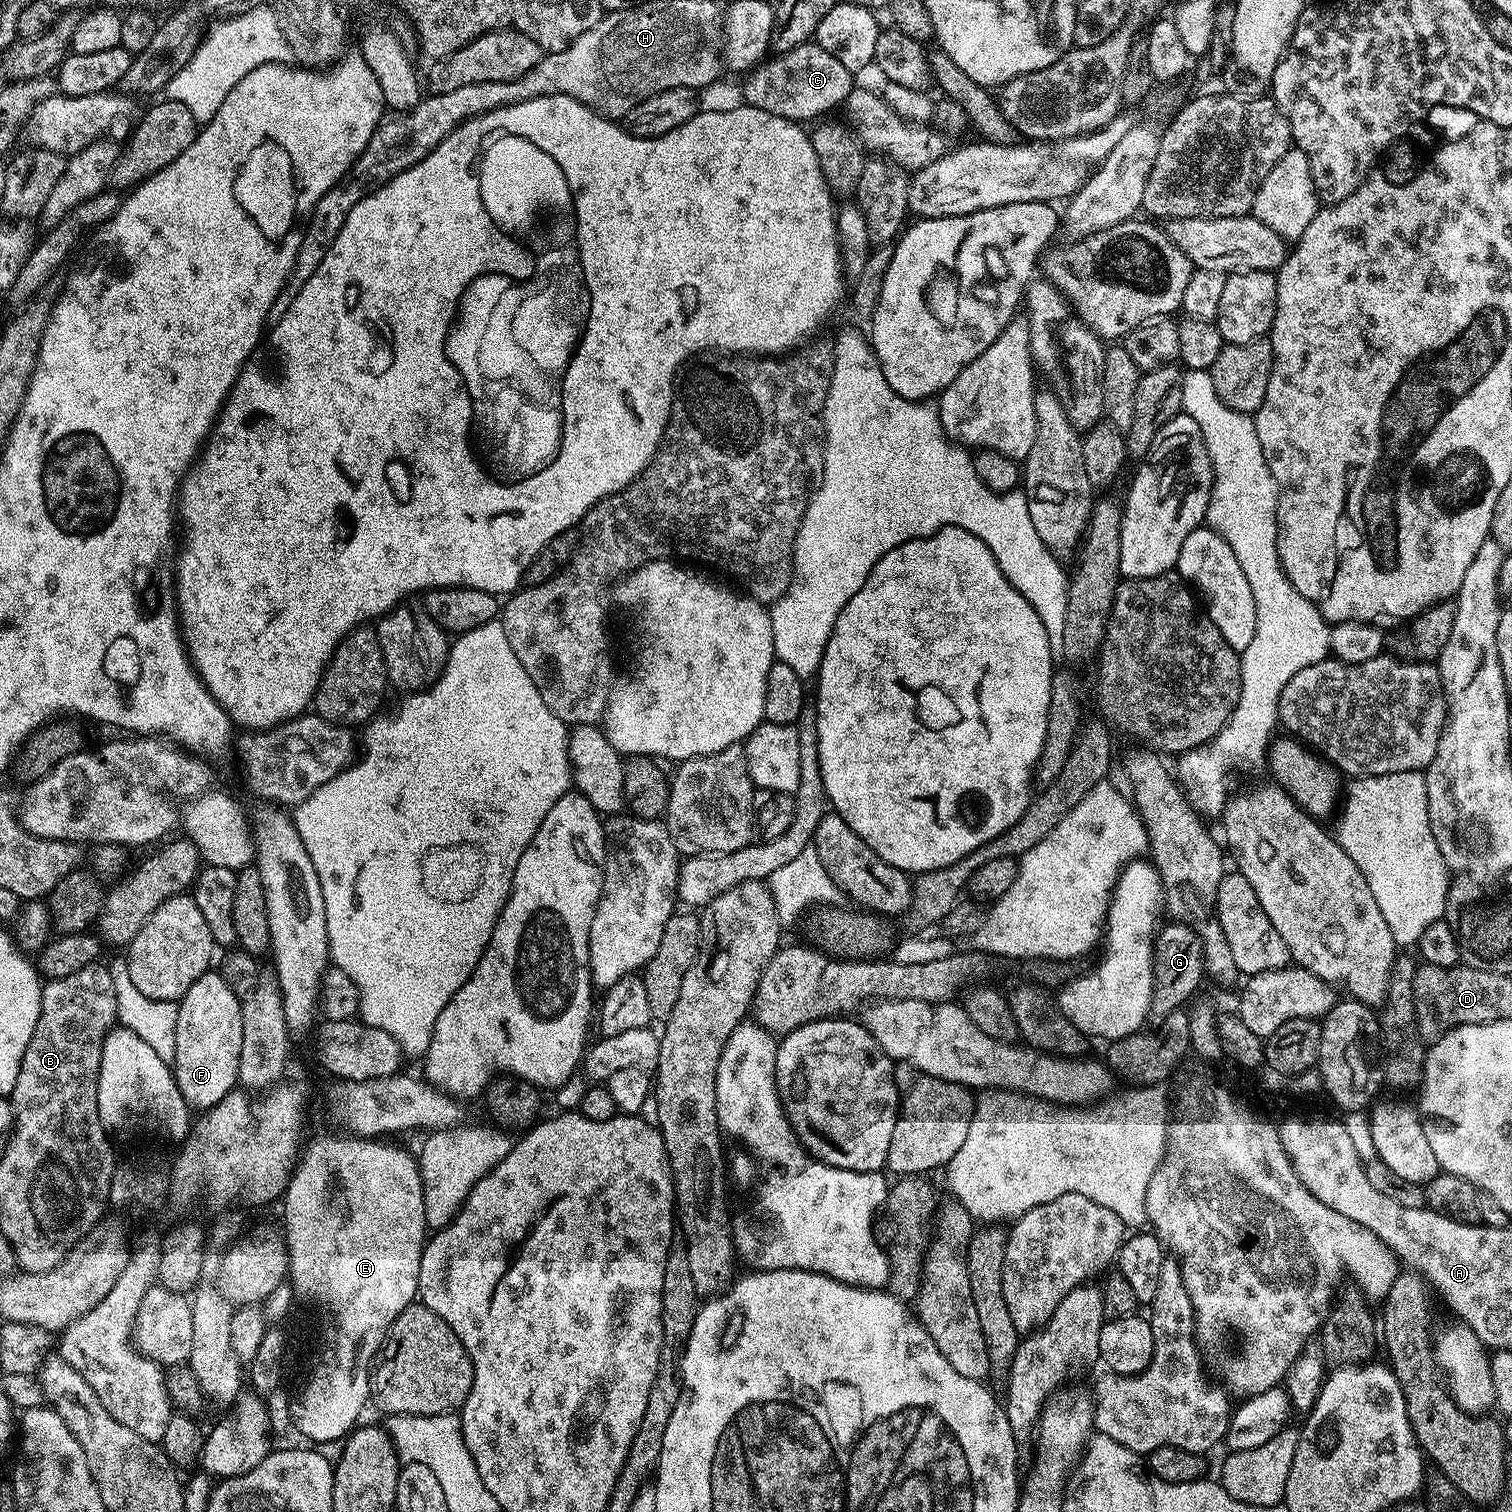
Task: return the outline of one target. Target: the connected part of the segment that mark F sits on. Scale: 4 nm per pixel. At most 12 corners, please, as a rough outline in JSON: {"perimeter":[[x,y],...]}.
{"perimeter":[[219,971],[179,997],[172,1076],[189,1109],[238,1084],[242,1008]]}

